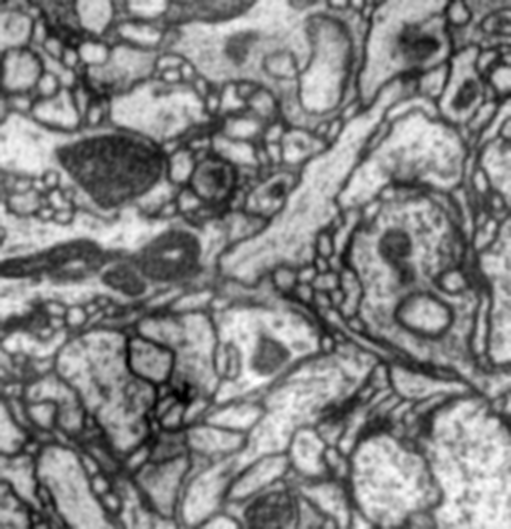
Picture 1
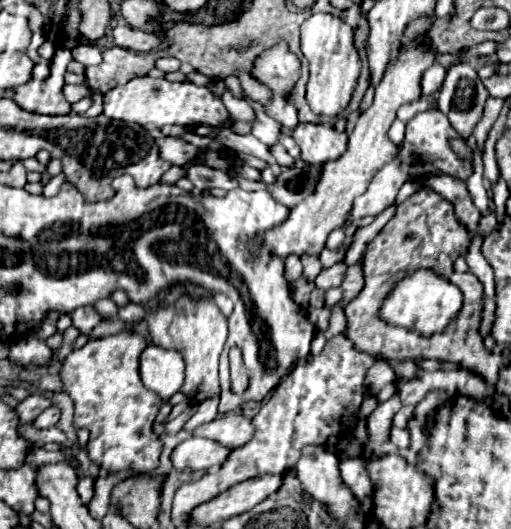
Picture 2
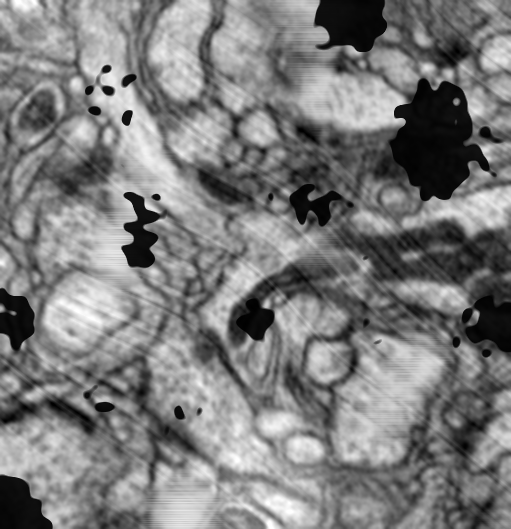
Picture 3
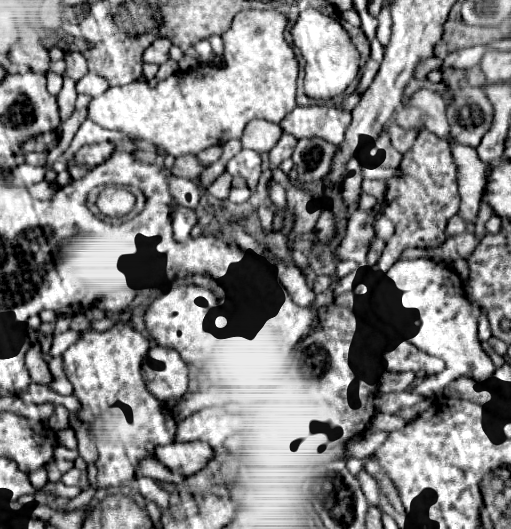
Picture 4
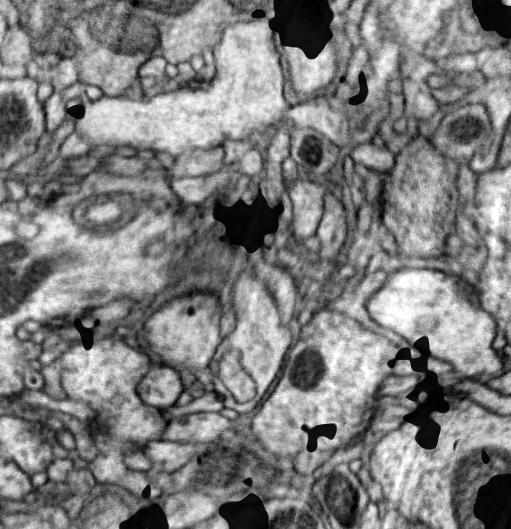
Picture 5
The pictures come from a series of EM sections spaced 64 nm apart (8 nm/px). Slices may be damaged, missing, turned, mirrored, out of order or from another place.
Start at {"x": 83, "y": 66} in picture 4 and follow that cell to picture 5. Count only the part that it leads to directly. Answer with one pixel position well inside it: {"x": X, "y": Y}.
{"x": 63, "y": 76}

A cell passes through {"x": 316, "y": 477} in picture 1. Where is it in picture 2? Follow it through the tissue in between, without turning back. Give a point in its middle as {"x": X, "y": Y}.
{"x": 319, "y": 471}

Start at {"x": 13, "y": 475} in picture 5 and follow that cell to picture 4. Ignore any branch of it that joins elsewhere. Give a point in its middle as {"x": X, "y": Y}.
{"x": 1, "y": 478}

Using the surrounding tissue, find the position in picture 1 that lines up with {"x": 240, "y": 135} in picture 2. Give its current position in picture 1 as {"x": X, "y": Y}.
{"x": 234, "y": 144}

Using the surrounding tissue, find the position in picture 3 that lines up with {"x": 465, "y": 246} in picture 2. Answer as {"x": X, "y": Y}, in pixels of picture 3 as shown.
{"x": 30, "y": 259}

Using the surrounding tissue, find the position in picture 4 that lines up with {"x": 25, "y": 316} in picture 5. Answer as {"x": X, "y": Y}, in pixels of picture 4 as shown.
{"x": 39, "y": 304}

